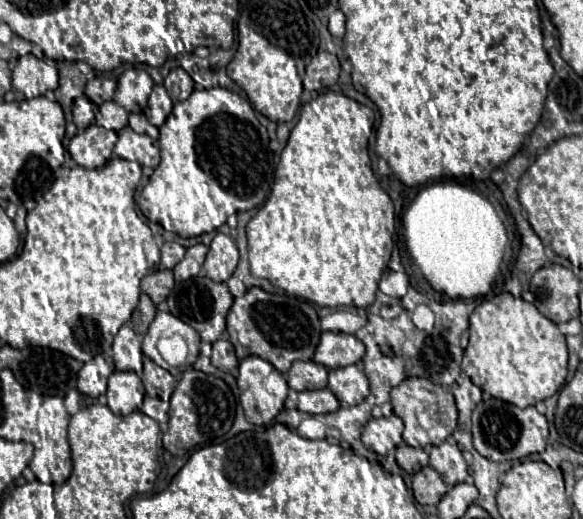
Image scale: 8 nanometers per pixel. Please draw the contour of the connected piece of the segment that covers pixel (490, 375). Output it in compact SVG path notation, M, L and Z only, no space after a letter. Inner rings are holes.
M499 293L491 301L483 301L469 317L469 345L463 355L461 369L469 379L495 399L513 403L517 407L529 407L559 391L567 377L567 343L559 327L541 315L533 303L515 299L511 293Z

